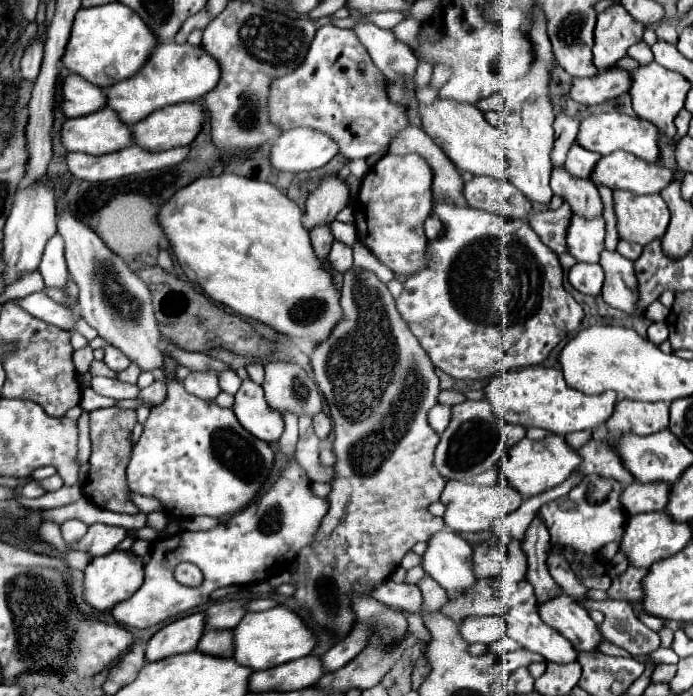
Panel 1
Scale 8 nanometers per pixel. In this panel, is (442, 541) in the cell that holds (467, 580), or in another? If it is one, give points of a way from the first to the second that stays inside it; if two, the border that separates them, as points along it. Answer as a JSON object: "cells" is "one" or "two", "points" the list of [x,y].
{"cells":"one","points":[[449,548]]}

